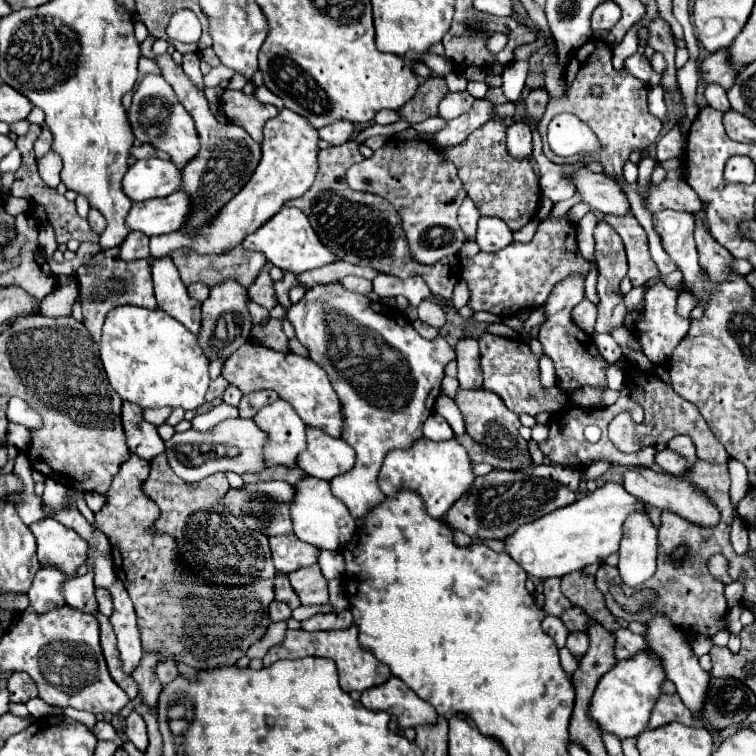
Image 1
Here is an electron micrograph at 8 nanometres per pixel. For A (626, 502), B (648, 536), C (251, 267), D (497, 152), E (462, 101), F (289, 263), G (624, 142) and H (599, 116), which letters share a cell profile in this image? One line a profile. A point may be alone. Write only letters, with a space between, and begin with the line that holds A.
A
B
C
D
E
F
G H

